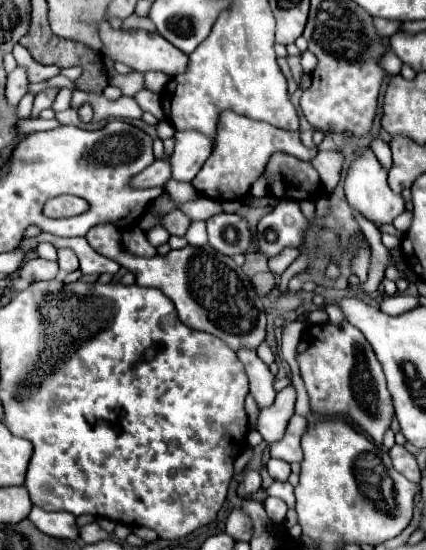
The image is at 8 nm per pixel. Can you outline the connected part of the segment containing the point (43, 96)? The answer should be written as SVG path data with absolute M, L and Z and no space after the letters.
M55 89L37 93L37 97L35 97L35 105L33 105L33 117L37 117L37 113L43 111L43 109L51 109L53 101L55 101Z

